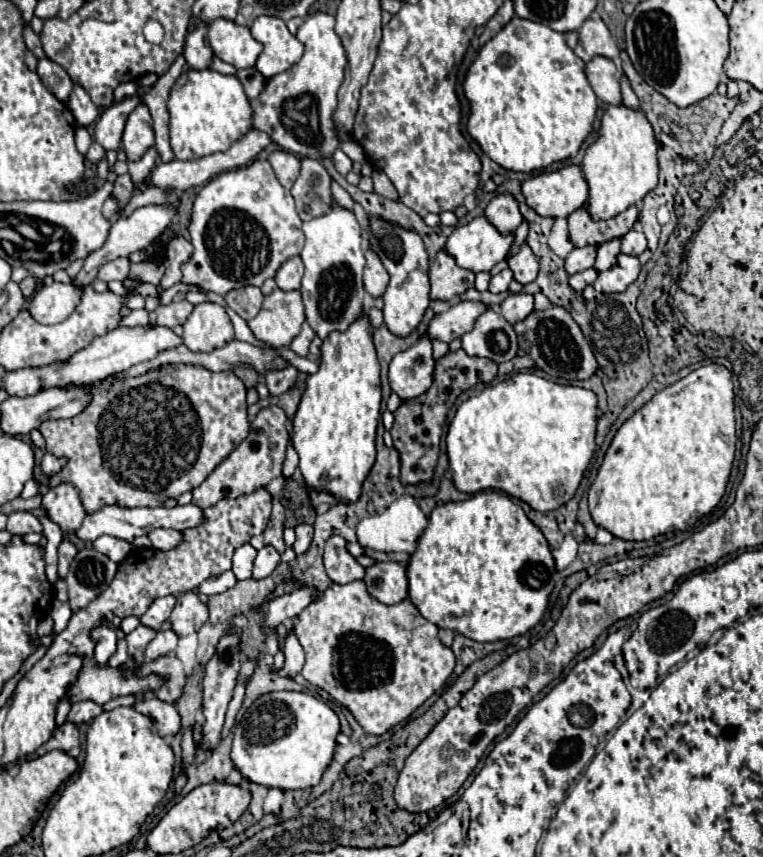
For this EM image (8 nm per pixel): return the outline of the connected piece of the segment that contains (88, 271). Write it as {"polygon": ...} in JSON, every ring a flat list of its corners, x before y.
{"polygon":[[146,205,146,207,136,209,130,217,118,219,118,221,112,225,112,229,110,229,110,235,108,235,104,247,100,247,98,251,90,253,90,255,84,259,84,267,82,267,80,273,72,279,74,285,76,285,78,289,84,289,86,285,90,285,90,283,96,279,98,269,100,269,104,263,114,261,114,259,118,259,118,257,128,257,128,255,132,255,132,253,136,253,136,251,142,251,142,249,146,249,148,245,152,245,152,243,170,227,170,221,172,221,174,215,176,215,176,209,174,209,174,207]]}

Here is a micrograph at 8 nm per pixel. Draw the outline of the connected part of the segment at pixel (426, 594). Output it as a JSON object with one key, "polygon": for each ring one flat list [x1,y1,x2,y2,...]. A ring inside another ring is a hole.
{"polygon":[[482,491,466,501,438,505,408,565,410,601,438,627,458,631,474,641,502,641,528,633,544,617,556,585,556,563,542,531,506,493]]}

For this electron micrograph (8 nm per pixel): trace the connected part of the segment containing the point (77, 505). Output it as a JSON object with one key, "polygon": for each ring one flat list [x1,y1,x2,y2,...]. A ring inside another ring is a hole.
{"polygon":[[66,483,50,489,42,497,42,509,46,511,46,517,50,521,60,525,62,533,78,531,78,527,82,525,82,519,86,517,78,491]]}

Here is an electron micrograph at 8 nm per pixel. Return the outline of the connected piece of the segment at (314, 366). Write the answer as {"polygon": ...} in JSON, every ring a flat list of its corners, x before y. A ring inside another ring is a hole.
{"polygon":[[282,347,282,349,278,349,278,353,286,359,286,361,290,361,290,365,294,365,298,371,302,371,302,373,308,373,308,375,312,375,314,371,318,371,318,361,310,361,310,359,304,359,304,357,300,357,300,355,296,355,294,351,290,351,288,347]]}

